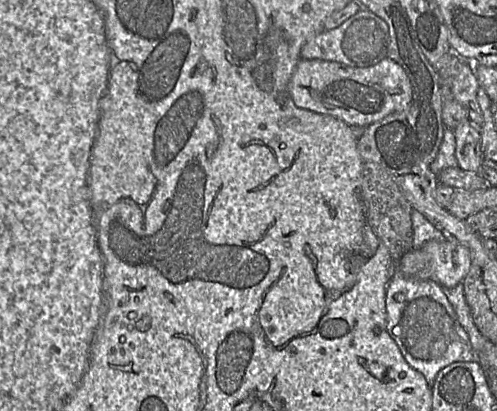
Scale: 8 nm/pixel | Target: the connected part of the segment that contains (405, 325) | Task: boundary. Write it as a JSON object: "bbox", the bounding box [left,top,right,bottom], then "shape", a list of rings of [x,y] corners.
{"bbox":[387,268,474,385],"shape":[[[395,268],[387,286],[387,330],[406,362],[431,385],[438,373],[456,362],[474,361],[469,335],[444,293],[433,281],[407,277]]]}

